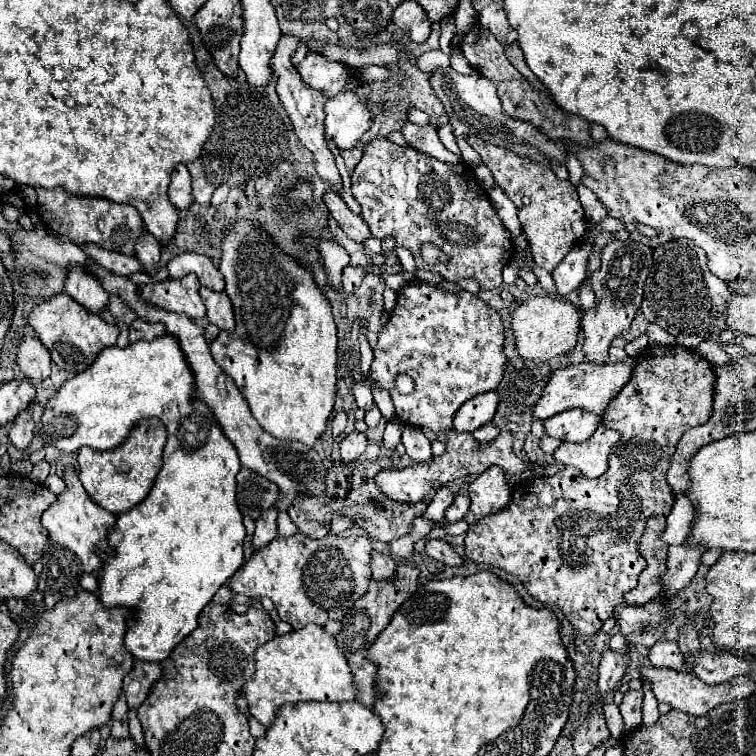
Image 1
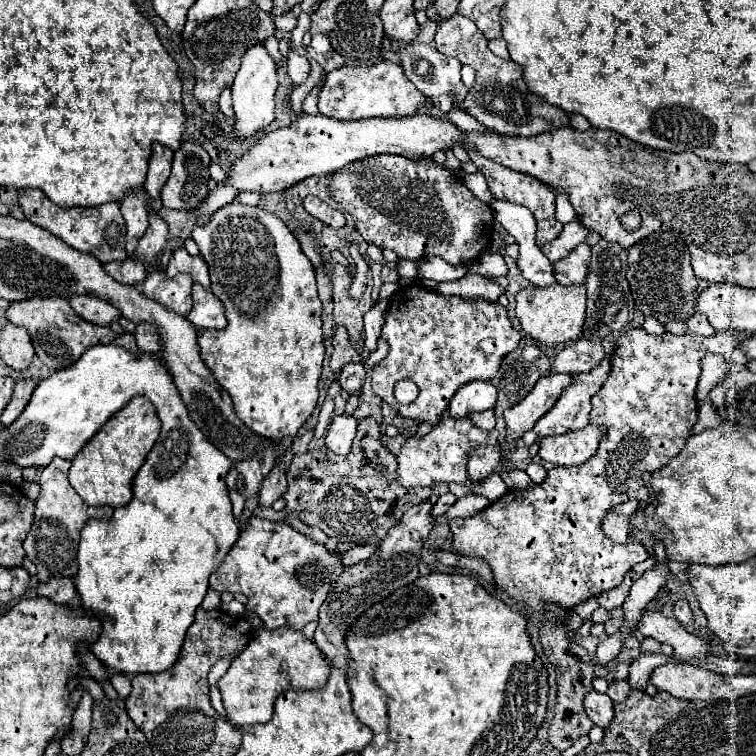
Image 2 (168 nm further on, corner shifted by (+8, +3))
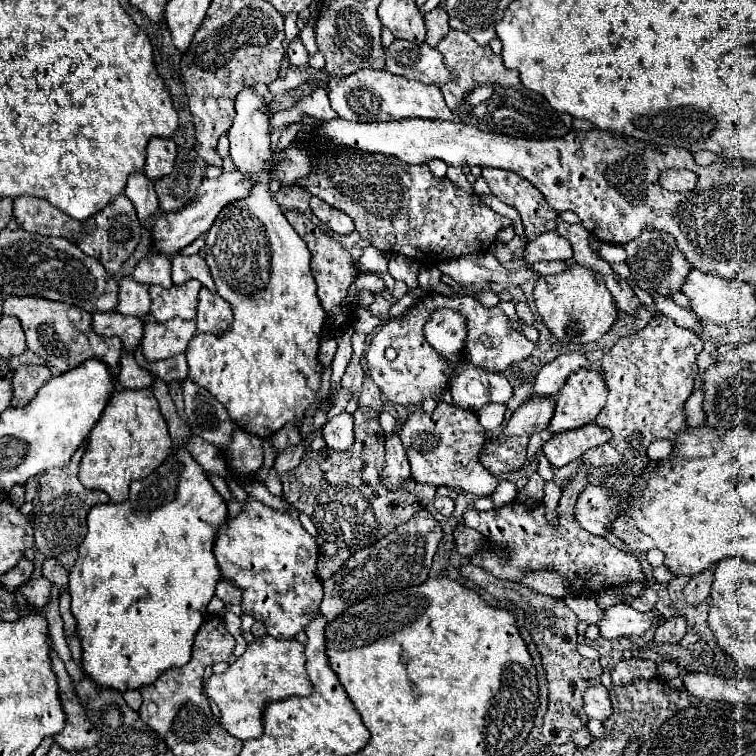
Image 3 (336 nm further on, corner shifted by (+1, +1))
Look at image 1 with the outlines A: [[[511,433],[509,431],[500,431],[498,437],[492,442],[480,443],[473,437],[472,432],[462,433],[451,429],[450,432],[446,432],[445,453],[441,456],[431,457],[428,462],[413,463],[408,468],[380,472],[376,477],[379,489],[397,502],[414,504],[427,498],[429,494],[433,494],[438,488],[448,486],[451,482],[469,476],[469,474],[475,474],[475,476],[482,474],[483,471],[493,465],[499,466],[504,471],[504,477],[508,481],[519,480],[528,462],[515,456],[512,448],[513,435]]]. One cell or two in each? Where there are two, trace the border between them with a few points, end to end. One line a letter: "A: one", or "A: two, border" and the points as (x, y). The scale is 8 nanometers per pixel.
A: one

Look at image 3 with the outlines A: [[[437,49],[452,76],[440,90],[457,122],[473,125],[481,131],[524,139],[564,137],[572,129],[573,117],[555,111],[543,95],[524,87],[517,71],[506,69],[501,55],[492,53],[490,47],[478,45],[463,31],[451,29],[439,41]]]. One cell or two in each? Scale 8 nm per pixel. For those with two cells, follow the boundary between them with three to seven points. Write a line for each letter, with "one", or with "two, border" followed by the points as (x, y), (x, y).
A: one

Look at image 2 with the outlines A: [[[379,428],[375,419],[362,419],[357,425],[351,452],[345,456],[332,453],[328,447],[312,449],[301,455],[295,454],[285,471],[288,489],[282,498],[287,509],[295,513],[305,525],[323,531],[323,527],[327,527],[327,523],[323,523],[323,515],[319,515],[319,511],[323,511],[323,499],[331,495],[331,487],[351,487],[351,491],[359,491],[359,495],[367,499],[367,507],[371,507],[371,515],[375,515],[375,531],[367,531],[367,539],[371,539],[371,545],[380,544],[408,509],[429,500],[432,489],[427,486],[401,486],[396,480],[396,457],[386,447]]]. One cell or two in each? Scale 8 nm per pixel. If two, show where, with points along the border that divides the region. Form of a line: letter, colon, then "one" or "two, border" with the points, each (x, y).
A: one

